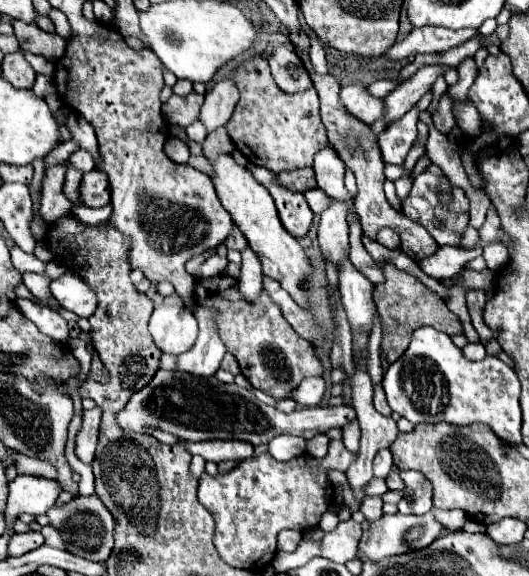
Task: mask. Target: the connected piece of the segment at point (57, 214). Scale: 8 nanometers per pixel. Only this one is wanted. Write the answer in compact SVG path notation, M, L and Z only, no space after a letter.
M64 163L46 169L44 181L42 181L42 219L46 223L56 223L62 215L68 215L72 209L72 203L66 199L62 193L62 183L64 183Z

